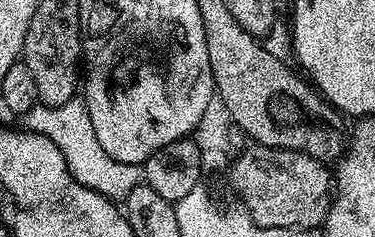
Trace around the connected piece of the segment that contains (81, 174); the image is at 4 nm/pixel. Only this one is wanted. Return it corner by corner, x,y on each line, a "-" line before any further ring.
74,96
67,100
67,104
58,106
38,104
31,108
31,112
20,115
19,122
30,134
47,136
47,140
51,140
51,144
55,144
55,148
63,152
63,160
67,160
67,168
74,180
99,192
103,197
124,200
131,188
142,185
143,170
138,163
120,162
103,152
103,144
99,144
99,136
95,136
84,97

